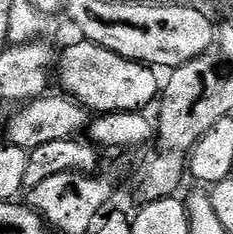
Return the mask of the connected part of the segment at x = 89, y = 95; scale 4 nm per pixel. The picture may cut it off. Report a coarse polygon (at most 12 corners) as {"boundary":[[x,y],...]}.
{"boundary":[[95,42],[56,58],[56,82],[95,115],[141,111],[153,69]]}

